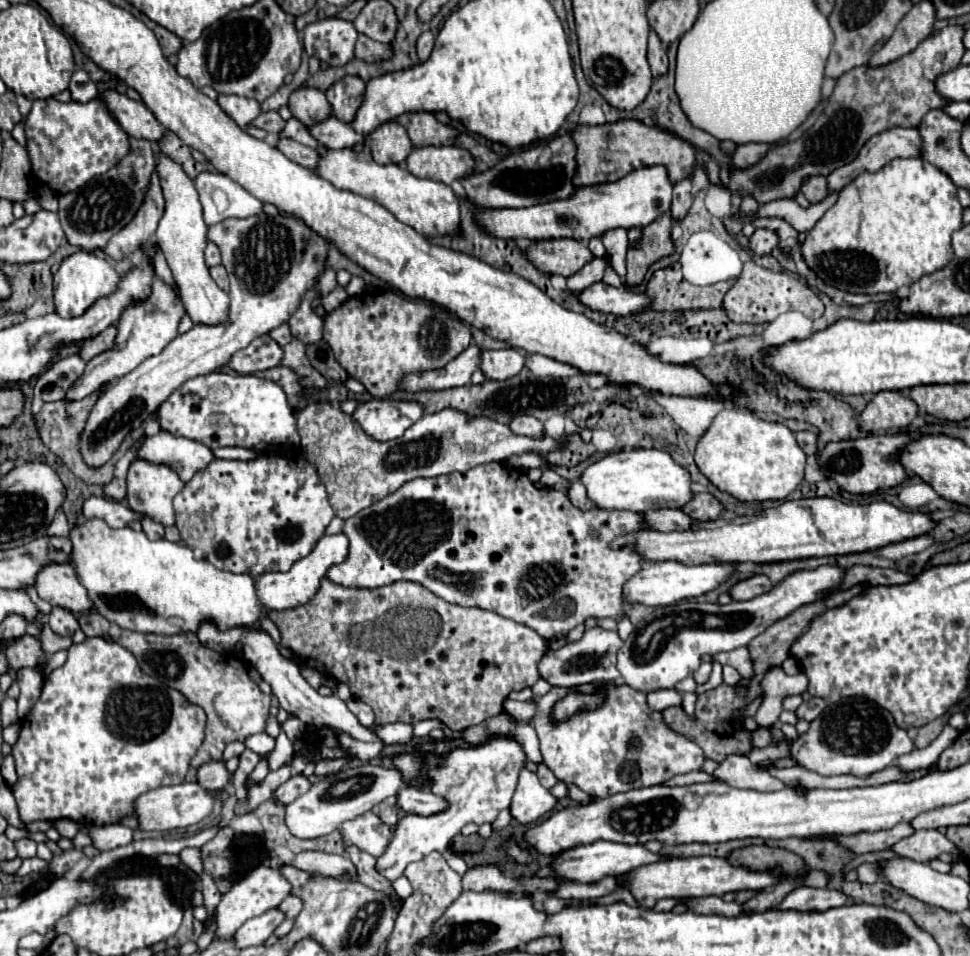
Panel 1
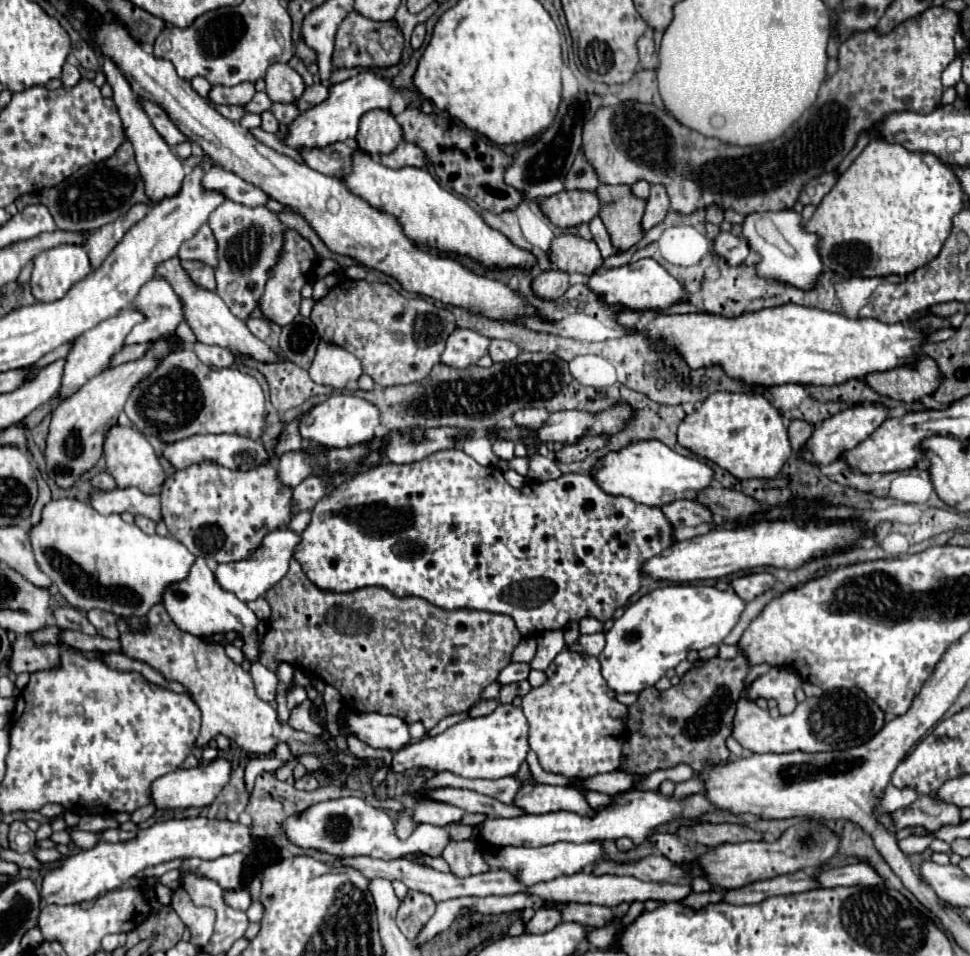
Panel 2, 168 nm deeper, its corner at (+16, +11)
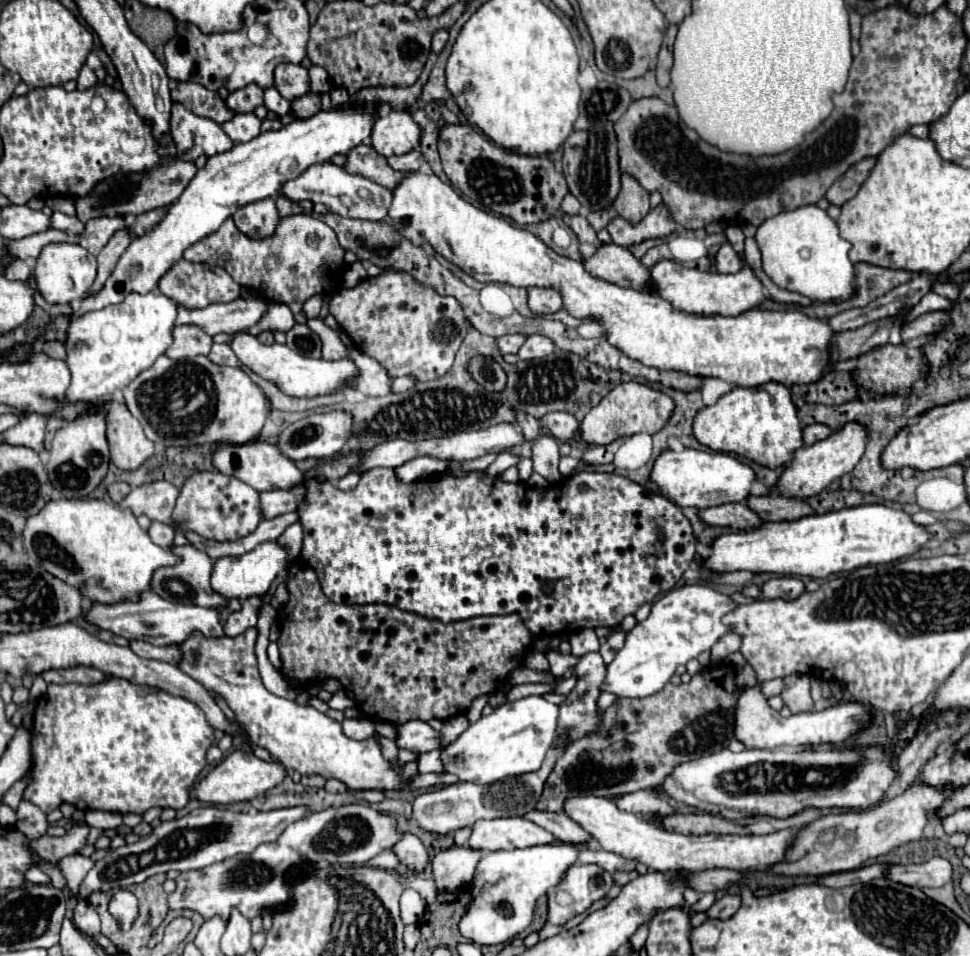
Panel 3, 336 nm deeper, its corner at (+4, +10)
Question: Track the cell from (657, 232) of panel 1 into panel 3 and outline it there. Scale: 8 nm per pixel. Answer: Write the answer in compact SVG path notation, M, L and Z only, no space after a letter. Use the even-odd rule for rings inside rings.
M622 174L620 196L616 198L616 204L612 204L612 206L616 208L618 216L622 216L634 224L636 220L642 220L650 212L648 198L650 198L650 194L640 186L640 182L636 178L632 178L630 174Z

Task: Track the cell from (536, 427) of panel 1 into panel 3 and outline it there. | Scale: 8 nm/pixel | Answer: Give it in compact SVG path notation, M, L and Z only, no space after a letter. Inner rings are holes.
M550 412L542 420L546 430L560 442L568 442L580 428L580 422L568 412Z

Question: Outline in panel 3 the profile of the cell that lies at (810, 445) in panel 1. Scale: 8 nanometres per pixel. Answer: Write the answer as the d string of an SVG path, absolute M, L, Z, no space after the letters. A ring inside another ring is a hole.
M810 424L810 426L804 428L804 444L810 446L810 444L814 444L818 440L828 438L830 434L832 434L832 430L828 426L824 426L824 424Z

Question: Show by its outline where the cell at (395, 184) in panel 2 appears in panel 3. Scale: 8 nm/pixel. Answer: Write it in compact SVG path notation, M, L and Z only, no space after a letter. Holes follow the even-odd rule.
M406 174L402 184L394 190L394 200L390 204L388 216L394 222L394 228L412 244L422 246L430 244L438 254L442 254L448 262L462 268L466 274L476 278L478 282L506 282L512 286L538 286L538 288L554 288L560 292L564 300L564 308L574 318L592 318L600 324L606 340L624 352L626 356L660 370L678 370L692 376L714 376L728 384L756 388L766 382L778 382L784 386L808 384L822 378L828 364L824 364L824 356L828 356L828 340L834 336L828 322L810 318L798 310L750 310L740 316L700 316L692 312L684 312L674 308L668 300L658 294L636 292L630 288L620 288L602 278L594 278L584 270L582 260L572 260L556 254L548 248L540 238L536 238L526 228L518 228L514 222L496 215L484 212L466 202L450 184L444 184L436 174Z

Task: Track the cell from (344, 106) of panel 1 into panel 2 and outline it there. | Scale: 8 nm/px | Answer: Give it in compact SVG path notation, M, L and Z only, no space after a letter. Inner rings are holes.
M318 81L318 83L306 87L304 95L296 101L296 105L300 107L300 111L308 111L310 107L320 105L324 99L328 99L328 95L330 95L330 87L326 83L320 83Z

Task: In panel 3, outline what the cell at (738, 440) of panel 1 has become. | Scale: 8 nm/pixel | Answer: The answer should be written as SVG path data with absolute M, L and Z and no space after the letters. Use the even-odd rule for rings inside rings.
M762 384L756 388L736 386L720 396L716 404L702 408L694 420L694 436L700 444L716 450L744 456L768 468L784 466L804 444L802 426L790 388L782 384Z

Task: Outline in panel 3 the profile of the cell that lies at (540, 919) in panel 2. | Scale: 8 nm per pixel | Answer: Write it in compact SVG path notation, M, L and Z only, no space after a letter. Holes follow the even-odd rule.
M596 864L570 866L562 882L550 892L548 922L558 926L566 924L576 914L588 910L594 902L606 898L612 886L612 872L606 872Z

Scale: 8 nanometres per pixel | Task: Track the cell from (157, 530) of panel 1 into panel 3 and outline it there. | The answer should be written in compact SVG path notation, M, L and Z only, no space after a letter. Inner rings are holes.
M152 522L150 530L150 540L158 546L172 546L172 540L174 540L174 530L168 526L168 524L162 524L162 522Z

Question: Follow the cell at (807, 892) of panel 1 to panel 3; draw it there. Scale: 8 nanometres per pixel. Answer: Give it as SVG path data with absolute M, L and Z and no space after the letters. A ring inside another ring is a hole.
M932 858L924 864L912 864L912 866L892 866L892 872L888 872L890 880L900 880L902 884L914 886L914 888L938 888L952 880L952 864L946 858Z

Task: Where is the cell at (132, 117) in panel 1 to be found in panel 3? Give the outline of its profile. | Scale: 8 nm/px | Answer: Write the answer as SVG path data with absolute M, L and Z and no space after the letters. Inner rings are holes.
M172 104L170 132L176 136L180 160L194 162L198 156L214 156L234 146L234 140L214 120L196 116L182 104Z

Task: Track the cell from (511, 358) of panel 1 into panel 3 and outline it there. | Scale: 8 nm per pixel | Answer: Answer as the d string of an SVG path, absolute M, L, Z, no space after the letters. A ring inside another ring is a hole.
M532 334L528 336L528 340L524 342L524 348L520 348L518 356L522 360L532 360L532 358L544 358L548 354L554 352L554 342L542 334Z

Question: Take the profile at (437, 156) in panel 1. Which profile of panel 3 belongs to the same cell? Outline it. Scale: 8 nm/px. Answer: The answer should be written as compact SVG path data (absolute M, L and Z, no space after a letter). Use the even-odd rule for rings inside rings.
M412 150L412 152L402 154L402 156L390 156L388 158L388 164L400 172L416 172L422 166L422 162L424 162L424 156L418 150Z

